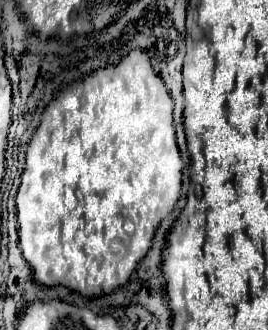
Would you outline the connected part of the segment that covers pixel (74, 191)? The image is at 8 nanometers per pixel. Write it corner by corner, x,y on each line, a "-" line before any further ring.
131,50
117,66
99,70
85,80
75,82
73,86
63,88
59,98
53,98
47,106
41,126
31,138
27,146
27,162
21,176
21,186
17,192
17,230
19,230
19,248
23,252
23,258
33,270
33,280
41,286
65,286
71,292
79,292
81,296
97,298
111,294
113,290
121,288
131,274
135,272
141,258
149,252
153,234
159,226
159,222
175,208
181,192
181,178
183,178
183,160
179,156
179,148
175,142
175,130
173,130
173,100
163,84
163,80
155,74
151,60
147,52
143,50

